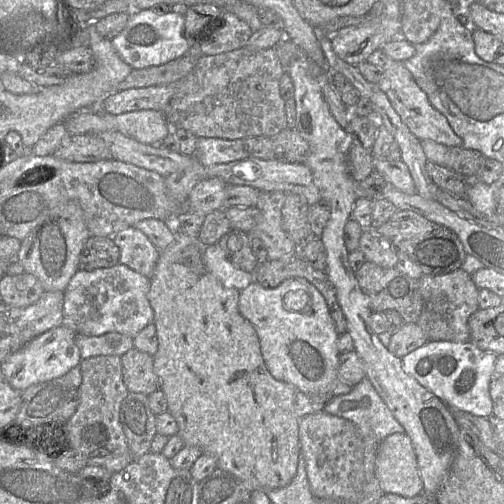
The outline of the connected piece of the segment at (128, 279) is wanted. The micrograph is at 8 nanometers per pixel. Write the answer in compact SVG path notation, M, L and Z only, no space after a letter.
M121 263L92 271L78 270L64 291L62 325L85 336L118 332L134 338L148 324L153 323L149 289L150 279Z

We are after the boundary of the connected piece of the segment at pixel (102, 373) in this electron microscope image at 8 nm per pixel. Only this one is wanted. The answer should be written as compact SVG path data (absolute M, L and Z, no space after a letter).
M100 355L82 359L80 368L82 383L78 388L79 404L76 412L65 423L67 447L79 452L85 458L87 463L86 466L101 466L112 474L117 473L133 461L120 422L121 404L129 393L122 378L121 356Z

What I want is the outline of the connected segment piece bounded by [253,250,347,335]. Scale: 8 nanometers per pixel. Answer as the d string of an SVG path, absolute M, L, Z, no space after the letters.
M297 253L286 255L278 260L259 263L253 271L254 282L265 288L275 288L291 278L303 278L313 284L326 300L336 331L342 335L347 330L347 323L338 303L336 290L326 272L314 269Z

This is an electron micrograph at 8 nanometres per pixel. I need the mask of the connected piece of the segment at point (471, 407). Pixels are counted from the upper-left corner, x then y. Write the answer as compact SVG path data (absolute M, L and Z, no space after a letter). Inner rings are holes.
M430 341L405 355L402 368L452 410L488 418L493 414L489 385L497 356L493 352L480 350L470 341ZM458 382L467 390L458 392Z

